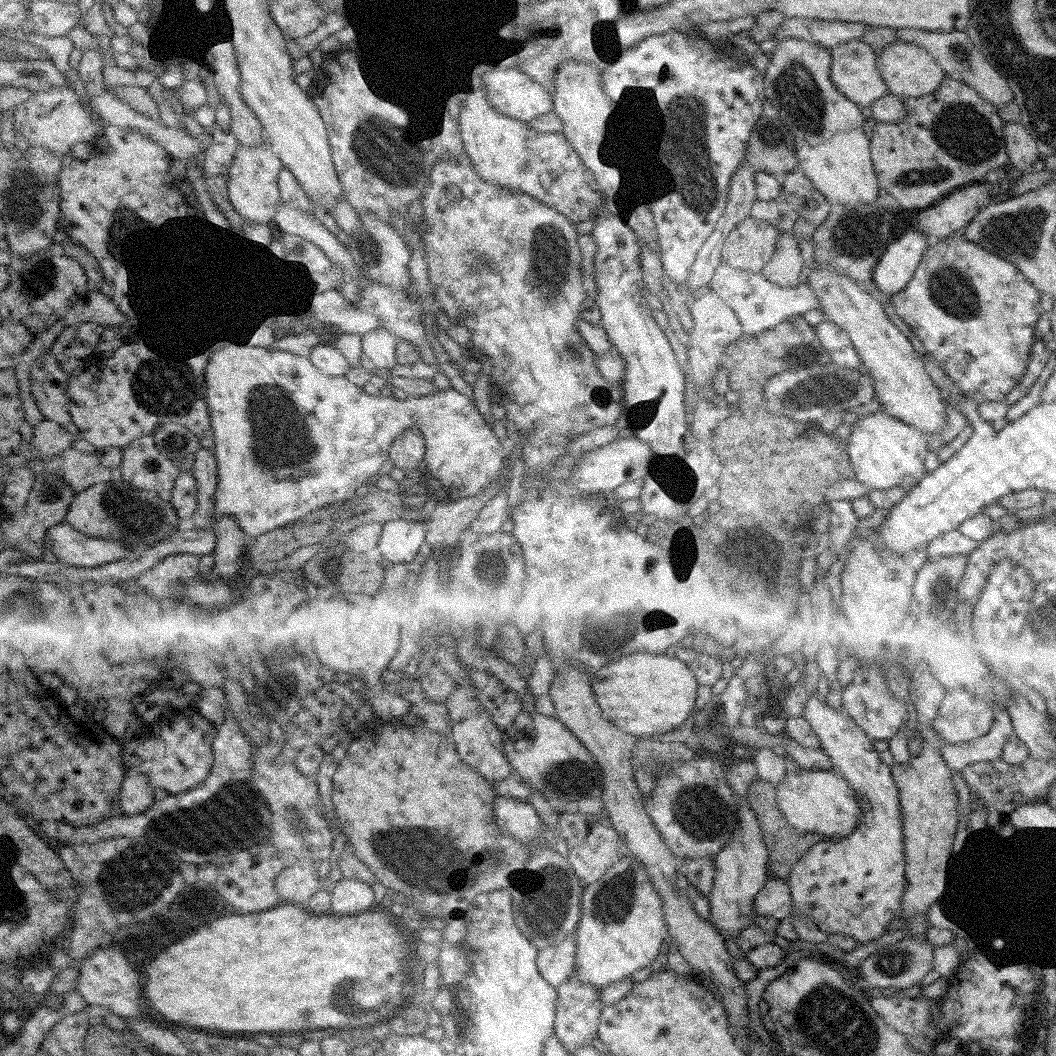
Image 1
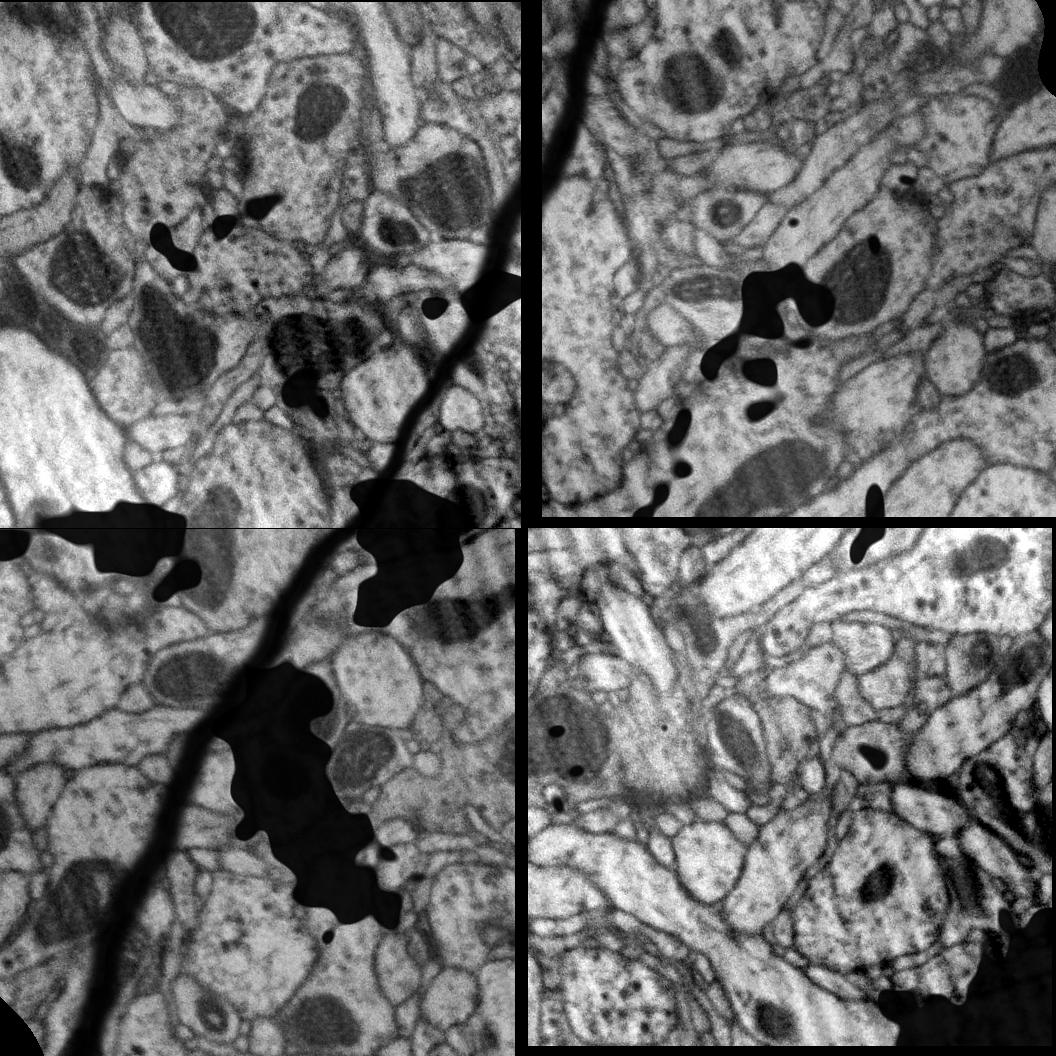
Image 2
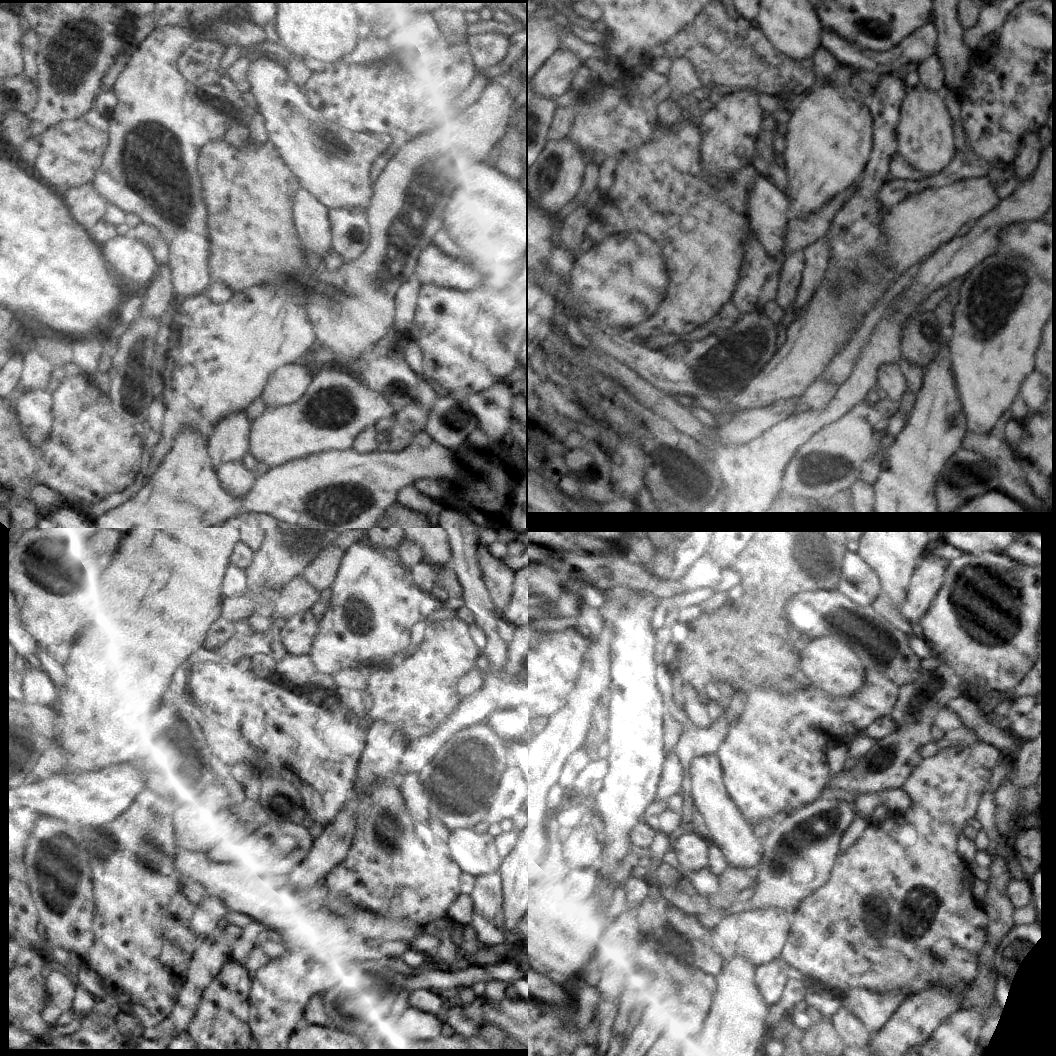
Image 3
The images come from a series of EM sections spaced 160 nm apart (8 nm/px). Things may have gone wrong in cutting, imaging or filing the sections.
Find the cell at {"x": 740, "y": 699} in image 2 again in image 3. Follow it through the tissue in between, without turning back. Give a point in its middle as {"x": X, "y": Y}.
{"x": 882, "y": 648}

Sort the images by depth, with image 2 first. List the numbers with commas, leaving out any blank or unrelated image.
2, 1, 3

